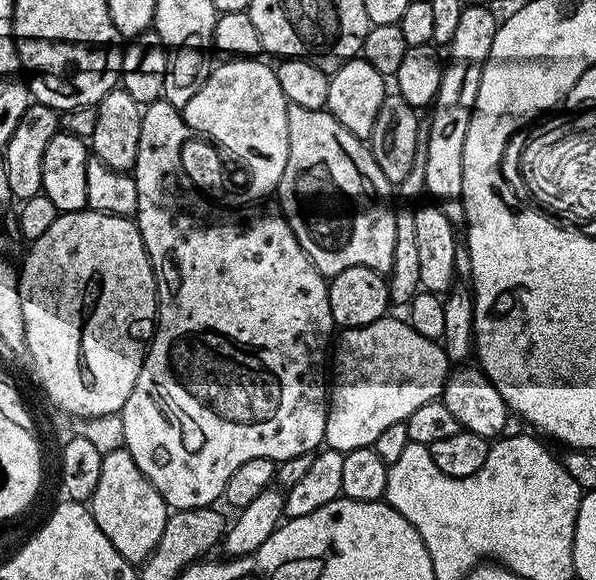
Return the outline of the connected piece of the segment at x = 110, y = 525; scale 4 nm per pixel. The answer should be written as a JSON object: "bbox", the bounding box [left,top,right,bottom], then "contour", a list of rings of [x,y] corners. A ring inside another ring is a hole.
{"bbox":[89,448,169,564],"contour":[[[126,448],[103,455],[101,480],[97,480],[89,509],[93,520],[97,520],[97,528],[109,536],[109,544],[113,544],[124,560],[132,564],[141,564],[151,555],[153,548],[157,548],[157,540],[161,540],[161,532],[165,532],[169,513],[161,492],[157,492],[141,468],[137,468],[137,460],[129,456]]]}

